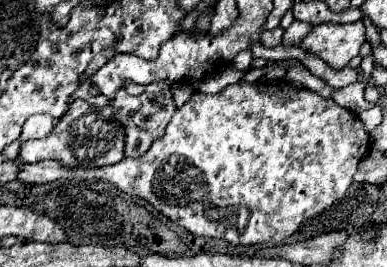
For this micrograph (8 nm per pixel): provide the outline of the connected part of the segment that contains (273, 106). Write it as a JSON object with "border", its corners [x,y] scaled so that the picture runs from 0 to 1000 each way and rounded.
{"border":[[[726,300],[726,307],[705,307],[705,315],[680,315],[680,307],[618,307],[602,322],[587,322],[581,337],[561,345],[561,352],[499,352],[468,404],[457,404],[452,434],[442,442],[432,494],[416,524],[395,532],[395,547],[375,569],[375,584],[364,592],[318,592],[313,607],[292,614],[292,622],[266,622],[266,629],[235,629],[235,637],[178,637],[152,622],[152,607],[142,599],[116,599],[116,607],[90,607],[90,614],[49,614],[44,629],[44,674],[70,682],[70,689],[111,689],[111,682],[137,682],[137,674],[276,674],[287,689],[297,689],[302,704],[313,704],[313,719],[375,742],[380,757],[390,757],[421,809],[432,809],[437,824],[447,824],[452,839],[473,846],[478,861],[488,861],[504,884],[550,884],[550,891],[576,891],[597,914],[726,914],[736,891],[747,891],[783,824],[819,809],[824,794],[845,787],[866,749],[886,742],[886,727],[897,719],[897,704],[912,682],[912,652],[922,637],[922,614],[933,607],[933,592],[953,569],[953,509],[938,479],[938,457],[897,404],[871,397],[860,375],[835,367],[804,337],[778,337],[762,330],[757,315]]]}

